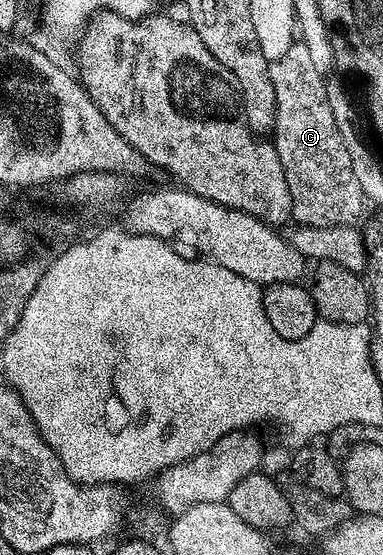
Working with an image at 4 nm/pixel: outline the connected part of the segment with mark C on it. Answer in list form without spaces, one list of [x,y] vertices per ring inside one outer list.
[[[299,40],[294,41],[283,56],[269,63],[269,79],[275,90],[277,109],[271,141],[283,164],[287,188],[291,188],[292,221],[297,226],[351,226],[358,221],[361,209],[367,206],[363,188],[359,188],[359,179],[355,177],[355,168],[351,168],[347,144],[343,144],[335,116],[331,116],[329,86],[325,78]]]

